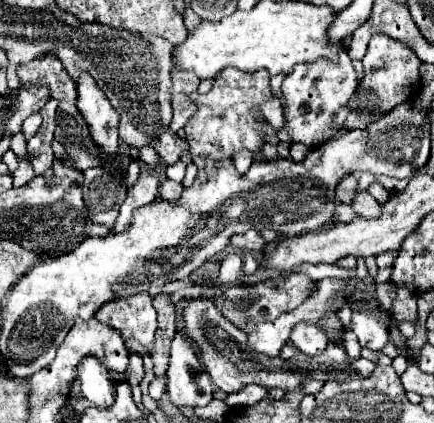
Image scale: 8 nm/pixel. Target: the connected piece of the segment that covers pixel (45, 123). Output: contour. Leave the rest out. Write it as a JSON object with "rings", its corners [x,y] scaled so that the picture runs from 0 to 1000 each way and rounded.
{"rings":[[[111,234],[106,248],[92,258],[97,296],[88,314],[65,333],[65,371],[78,395],[78,409],[101,418],[111,437],[124,437],[120,390],[124,390],[124,362],[120,362],[120,329],[124,329],[124,286],[129,286],[129,234]]]}

